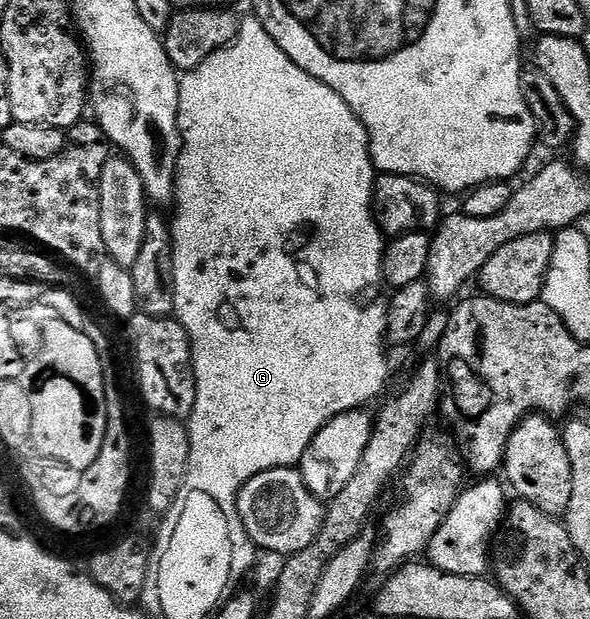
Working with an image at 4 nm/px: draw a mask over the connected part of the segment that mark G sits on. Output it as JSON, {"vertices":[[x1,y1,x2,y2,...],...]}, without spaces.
{"vertices":[[256,17,248,18,242,18,240,20,237,37,228,47,223,48,222,51,211,53,211,57,207,57,207,61,203,61,195,69,186,71,180,76,181,88,179,89,179,117,177,118,177,124,181,127,181,156,177,162,177,194,175,196,177,220,174,218,171,223,173,233,173,288,175,289,175,305,173,309,177,322,184,325,185,332,189,335,189,344,193,350,195,385,197,386,195,409,189,414,187,420,189,442,193,445,191,457,189,458,189,472,181,490,181,497,177,501,175,514,178,517,187,517,185,521,193,521,193,517,205,519,199,513,217,513,217,515,207,515,207,523,209,521,225,521,227,523,229,551,233,551,233,569,231,569,231,577,229,577,229,583,231,585,227,585,227,590,230,592,242,586,242,578,253,567,253,554,255,554,253,542,250,541,249,535,245,531,245,526,239,517,239,509,237,508,237,497,240,495,243,485,247,485,247,481,251,481,251,477,258,475,262,469,268,469,270,467,293,467,294,465,300,464,307,445,311,445,311,441,317,436,319,429,327,426,336,415,368,408,370,406,368,403,372,399,379,398,378,400,380,400,382,398,381,390,384,389,385,382,389,379,389,363,385,360,389,308,384,298,382,300,377,299,377,287,373,284,377,282,380,284,385,277,383,273,383,261,385,260,385,244,387,239,386,236,381,234,377,219,373,216,375,168,373,158,369,152,369,134,365,131,364,125,357,119,356,113,345,104,343,97,339,97,339,93,335,93,330,87,323,85,318,79,307,74,306,71,299,69,299,65,295,65,295,61,291,61,291,57,287,57,287,53,283,53,283,49,279,49,279,45,275,45,271,33,267,33,264,25]]}

